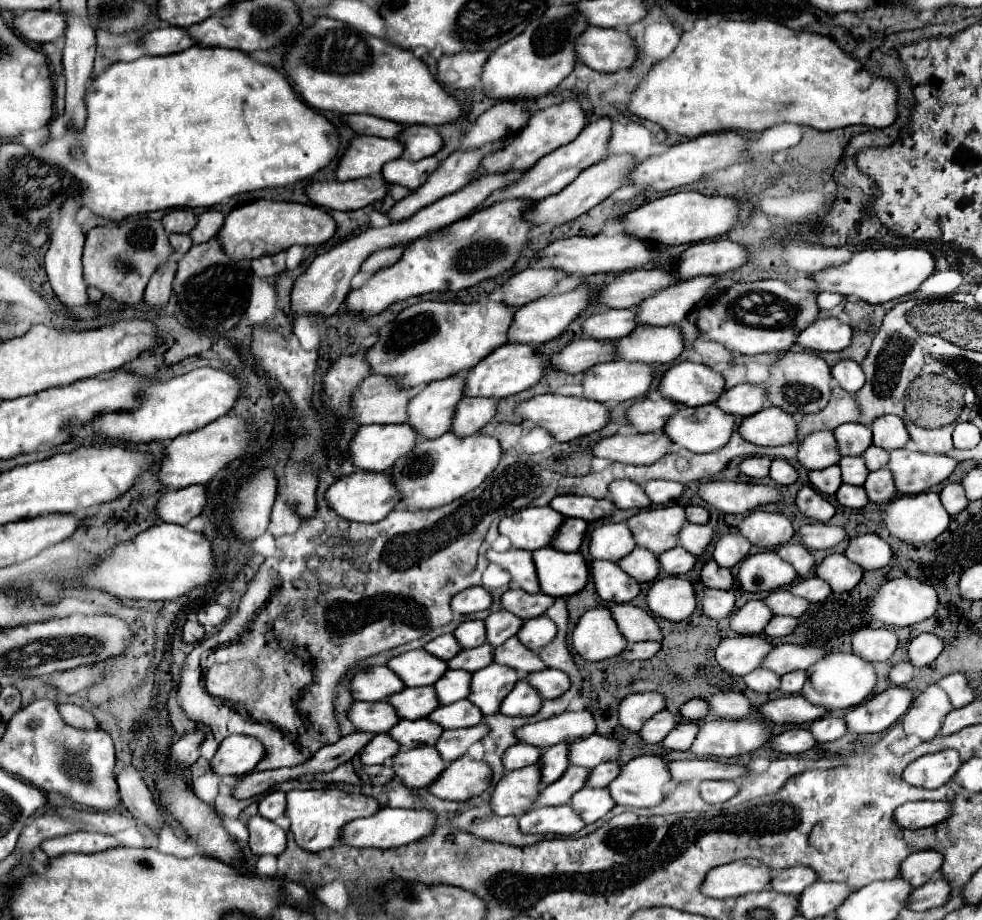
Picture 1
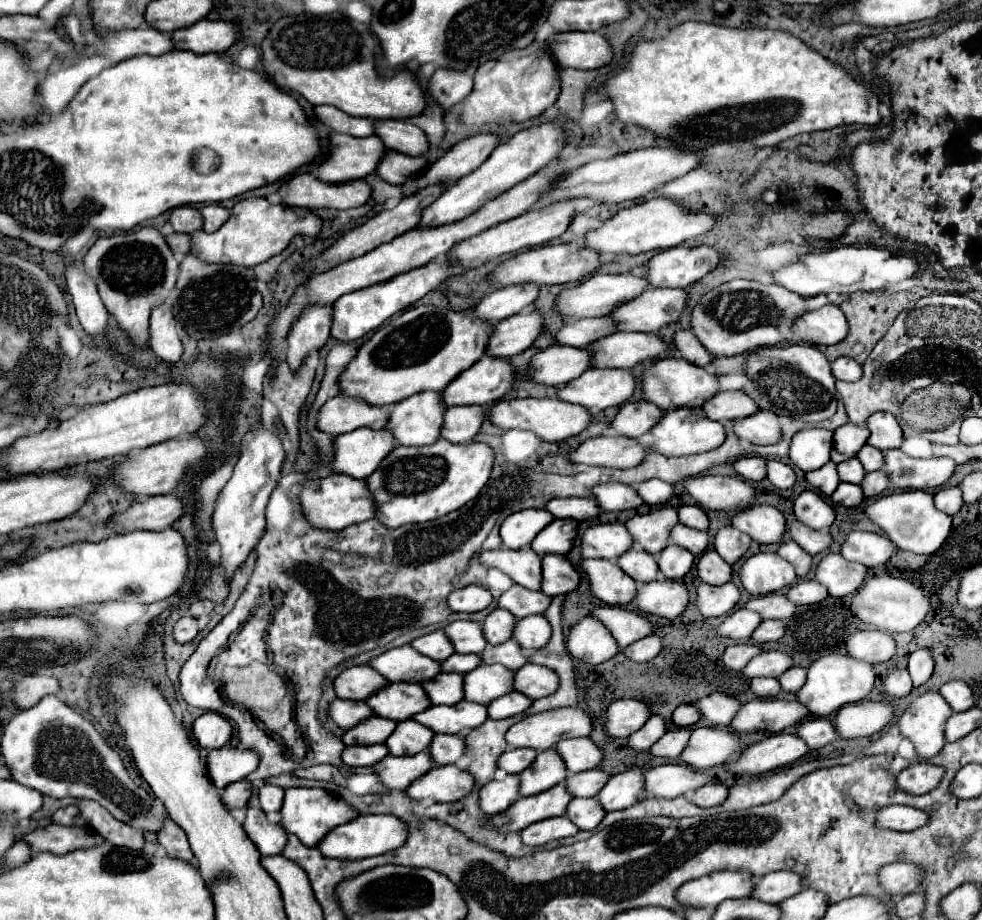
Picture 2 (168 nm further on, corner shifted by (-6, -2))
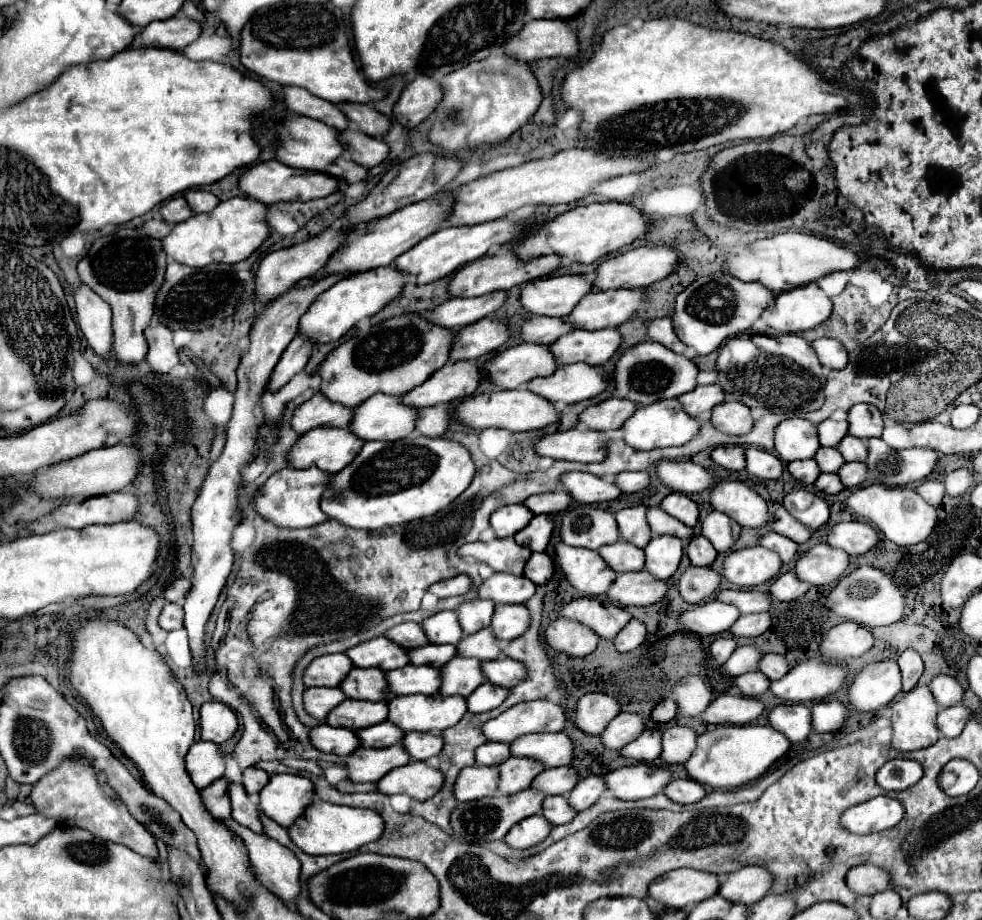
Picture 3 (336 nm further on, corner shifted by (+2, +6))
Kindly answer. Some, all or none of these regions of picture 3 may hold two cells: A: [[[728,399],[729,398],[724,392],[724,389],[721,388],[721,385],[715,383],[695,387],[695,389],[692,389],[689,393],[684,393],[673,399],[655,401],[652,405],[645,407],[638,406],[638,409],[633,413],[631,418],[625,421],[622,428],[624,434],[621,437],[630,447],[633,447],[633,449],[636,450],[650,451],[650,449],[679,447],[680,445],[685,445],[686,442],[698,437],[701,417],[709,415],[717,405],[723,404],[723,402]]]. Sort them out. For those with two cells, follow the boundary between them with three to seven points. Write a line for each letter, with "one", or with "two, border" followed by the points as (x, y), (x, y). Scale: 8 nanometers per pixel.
A: two, border (676, 397), (687, 413), (700, 418)

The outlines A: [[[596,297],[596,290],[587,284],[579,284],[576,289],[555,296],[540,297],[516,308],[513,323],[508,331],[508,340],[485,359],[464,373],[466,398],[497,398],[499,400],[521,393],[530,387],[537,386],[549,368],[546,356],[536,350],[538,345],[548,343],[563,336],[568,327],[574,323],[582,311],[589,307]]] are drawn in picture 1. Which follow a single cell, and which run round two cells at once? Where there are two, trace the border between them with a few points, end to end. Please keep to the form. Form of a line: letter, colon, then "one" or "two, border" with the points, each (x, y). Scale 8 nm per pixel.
A: two, border (507, 341), (528, 342), (535, 348)

